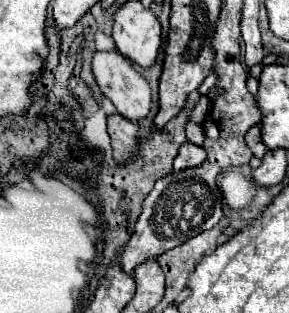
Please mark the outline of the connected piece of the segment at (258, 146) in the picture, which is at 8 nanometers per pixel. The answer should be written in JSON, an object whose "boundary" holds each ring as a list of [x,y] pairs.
{"boundary":[[[252,126],[252,128],[248,130],[248,134],[246,134],[246,142],[248,142],[250,150],[254,152],[254,156],[264,158],[264,154],[266,154],[266,146],[264,146],[264,142],[262,142],[262,138],[260,138],[260,126]]]}

